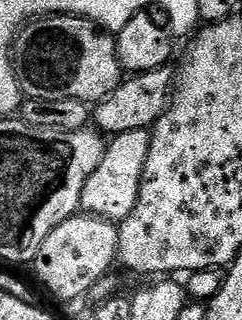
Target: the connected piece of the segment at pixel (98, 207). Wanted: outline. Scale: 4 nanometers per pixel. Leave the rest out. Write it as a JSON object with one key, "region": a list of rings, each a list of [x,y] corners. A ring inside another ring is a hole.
{"region":[[[149,129],[130,130],[126,134],[111,137],[110,143],[105,147],[102,162],[98,162],[98,170],[90,174],[84,187],[83,211],[87,215],[101,216],[102,219],[113,222],[125,220],[138,202],[142,170],[146,166],[149,150]]]}

